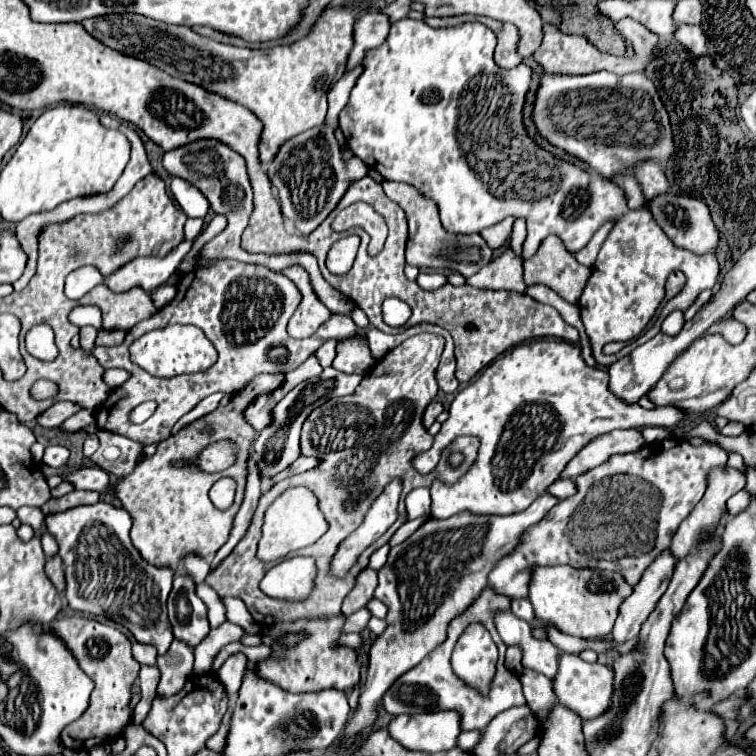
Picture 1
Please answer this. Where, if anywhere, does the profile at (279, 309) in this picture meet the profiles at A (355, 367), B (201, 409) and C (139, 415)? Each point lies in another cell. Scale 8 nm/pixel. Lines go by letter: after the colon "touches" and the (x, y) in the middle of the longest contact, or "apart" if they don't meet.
A: touches (349, 337)
B: touches (194, 407)
C: touches (145, 419)

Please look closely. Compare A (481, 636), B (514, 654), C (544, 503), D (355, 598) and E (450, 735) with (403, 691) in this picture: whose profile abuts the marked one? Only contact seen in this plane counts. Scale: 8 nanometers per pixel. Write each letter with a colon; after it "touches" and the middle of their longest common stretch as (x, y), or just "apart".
A: touches (452, 652)
B: touches (505, 655)
C: touches (433, 649)
D: apart
E: touches (435, 711)

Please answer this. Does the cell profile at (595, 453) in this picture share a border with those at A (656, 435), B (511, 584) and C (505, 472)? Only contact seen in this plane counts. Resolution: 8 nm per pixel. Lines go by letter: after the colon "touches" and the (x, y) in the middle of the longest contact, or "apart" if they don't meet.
A: touches (642, 436)
B: touches (607, 459)
C: touches (591, 441)

